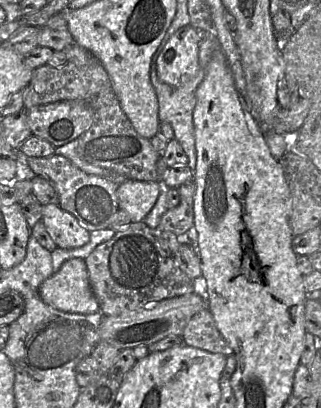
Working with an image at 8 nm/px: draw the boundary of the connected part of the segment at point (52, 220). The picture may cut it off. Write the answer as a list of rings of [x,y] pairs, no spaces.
[[[59,205],[42,206],[42,221],[51,239],[58,248],[71,250],[85,246],[90,241],[90,233],[71,213]]]

